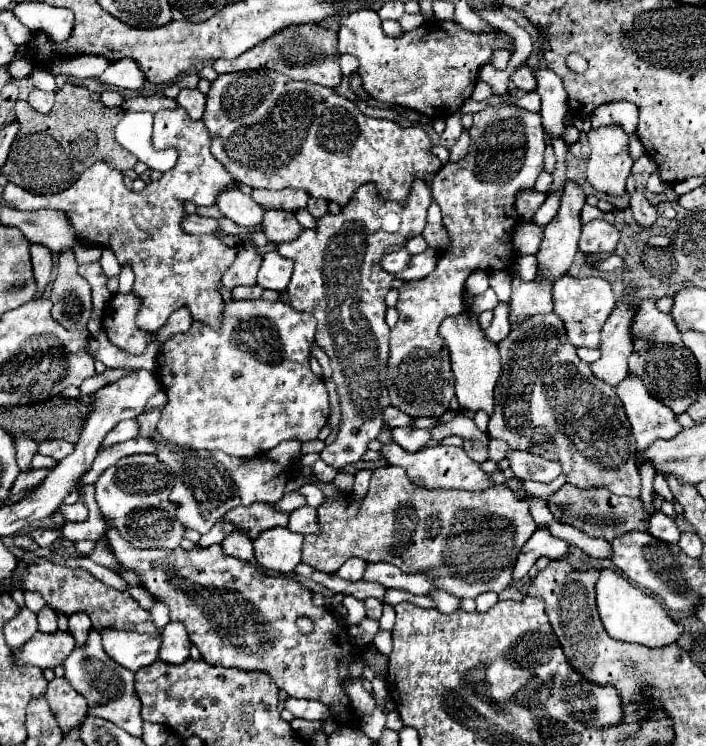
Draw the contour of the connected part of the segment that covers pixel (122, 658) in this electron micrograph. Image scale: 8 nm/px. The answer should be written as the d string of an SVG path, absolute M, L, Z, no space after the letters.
M105 629L105 633L99 635L103 639L105 653L133 673L153 663L161 647L161 635L139 635L119 629Z

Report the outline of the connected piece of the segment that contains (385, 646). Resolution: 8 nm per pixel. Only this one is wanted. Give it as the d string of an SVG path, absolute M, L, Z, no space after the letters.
M381 631L379 635L377 635L377 639L373 639L373 643L375 643L375 647L379 649L379 653L383 653L383 655L389 655L391 653L391 633L387 631Z

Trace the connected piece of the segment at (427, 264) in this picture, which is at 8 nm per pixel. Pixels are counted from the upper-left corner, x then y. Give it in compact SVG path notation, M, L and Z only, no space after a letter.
M427 249L419 255L413 255L411 257L411 263L407 265L407 269L403 269L399 275L395 275L397 279L403 279L403 281L413 281L413 279L421 279L425 275L429 275L435 265L437 265L437 257L439 253L435 249Z

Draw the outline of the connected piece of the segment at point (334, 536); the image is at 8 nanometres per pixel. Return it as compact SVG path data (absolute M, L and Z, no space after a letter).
M387 465L375 469L371 477L371 487L361 501L339 493L337 497L327 497L321 507L317 507L319 533L305 535L303 541L303 563L313 569L335 573L349 557L361 557L363 561L385 561L399 567L403 573L429 573L437 577L437 589L453 593L461 599L475 599L479 593L495 591L501 593L513 581L513 565L525 541L537 529L529 507L525 501L517 499L513 491L505 485L493 485L485 491L457 491L457 489L421 489L419 485L409 485L405 479L397 483L393 477L397 467Z

